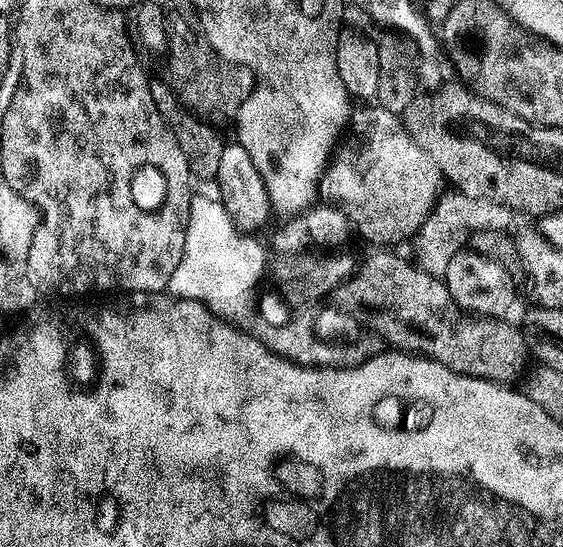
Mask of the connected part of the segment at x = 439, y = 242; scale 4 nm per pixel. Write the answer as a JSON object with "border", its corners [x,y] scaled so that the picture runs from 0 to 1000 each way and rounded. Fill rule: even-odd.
{"border":[[[815,349],[794,351],[776,367],[774,380],[755,404],[751,417],[732,435],[734,479],[758,501],[787,508],[799,475],[812,459],[833,446],[840,426],[849,420],[904,420],[909,397],[913,399],[911,384],[899,380],[895,373],[854,360],[828,358]]]}

